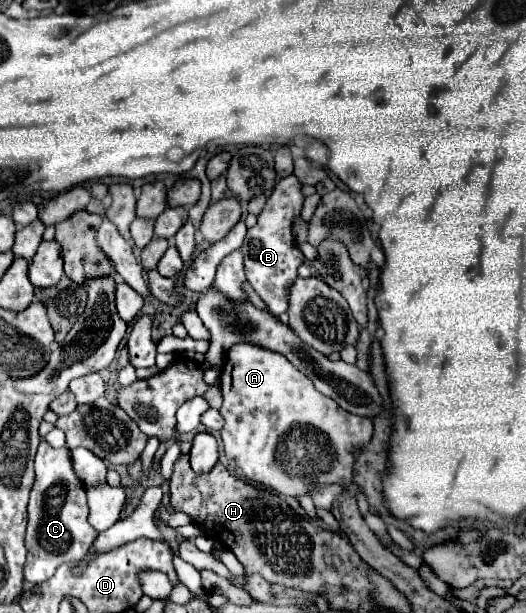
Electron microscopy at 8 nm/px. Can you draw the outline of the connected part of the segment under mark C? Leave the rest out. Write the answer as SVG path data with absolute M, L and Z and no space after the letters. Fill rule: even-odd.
M42 439L36 453L36 481L28 503L28 559L24 565L24 579L32 585L48 581L62 563L80 561L96 535L98 531L88 523L86 487L74 473L70 449L54 449Z

